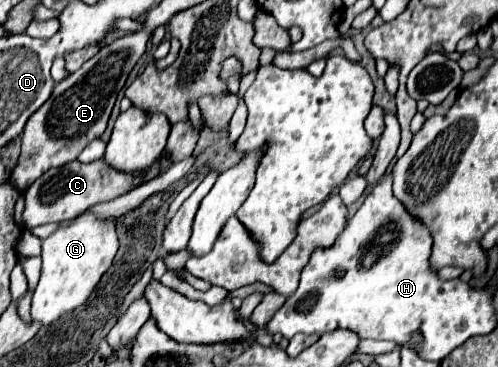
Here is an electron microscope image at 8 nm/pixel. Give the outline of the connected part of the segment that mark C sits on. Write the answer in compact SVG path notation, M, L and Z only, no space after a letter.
M165 151L161 153L161 157L153 163L153 167L149 167L149 171L145 171L143 175L135 173L123 173L117 171L113 167L109 167L105 163L105 159L97 159L93 163L81 163L81 161L71 161L63 167L57 169L49 169L45 175L41 175L39 179L35 179L35 183L25 191L25 211L23 211L23 223L25 227L37 227L43 223L63 223L63 221L71 221L75 217L79 217L81 213L85 213L89 207L97 205L97 203L105 203L111 199L117 199L129 191L133 191L135 187L155 179L161 175L161 159L165 157Z

